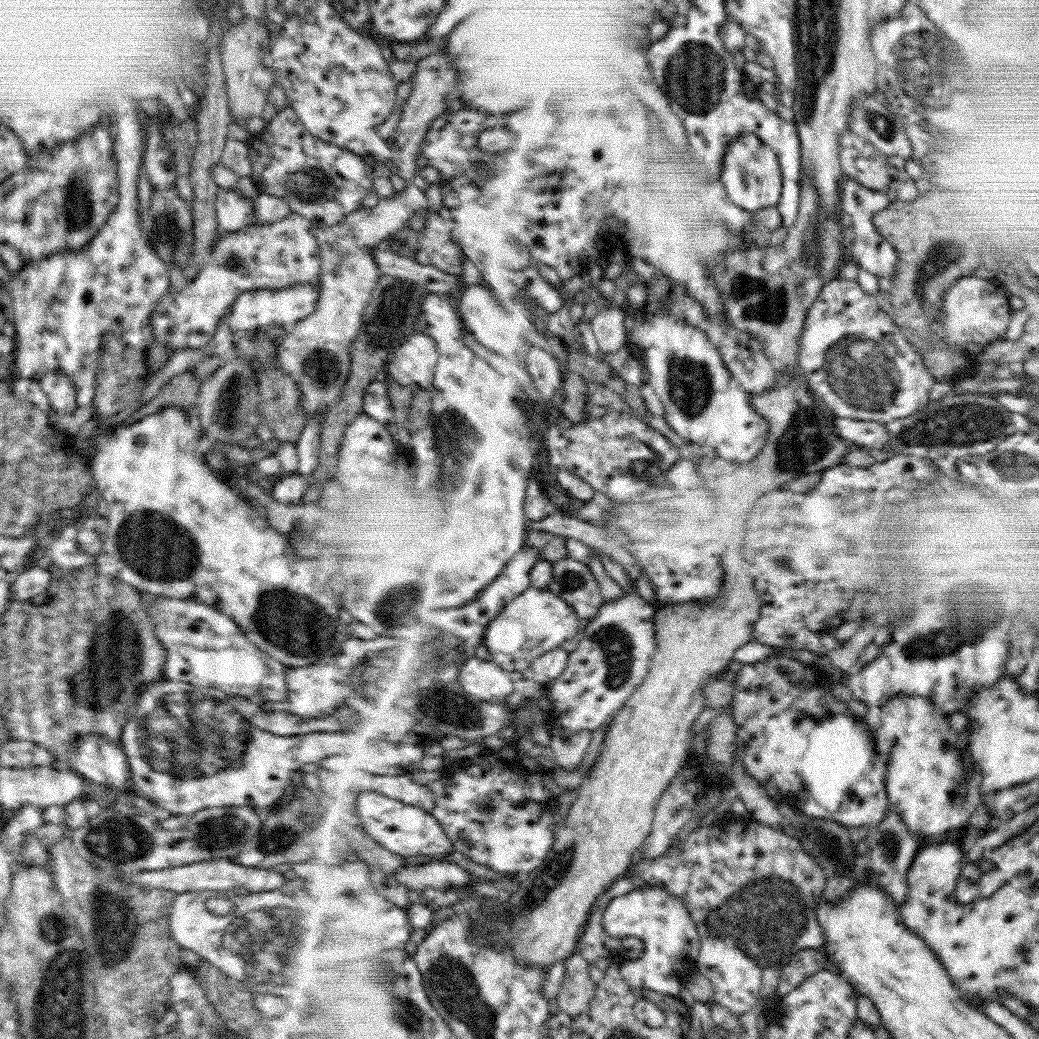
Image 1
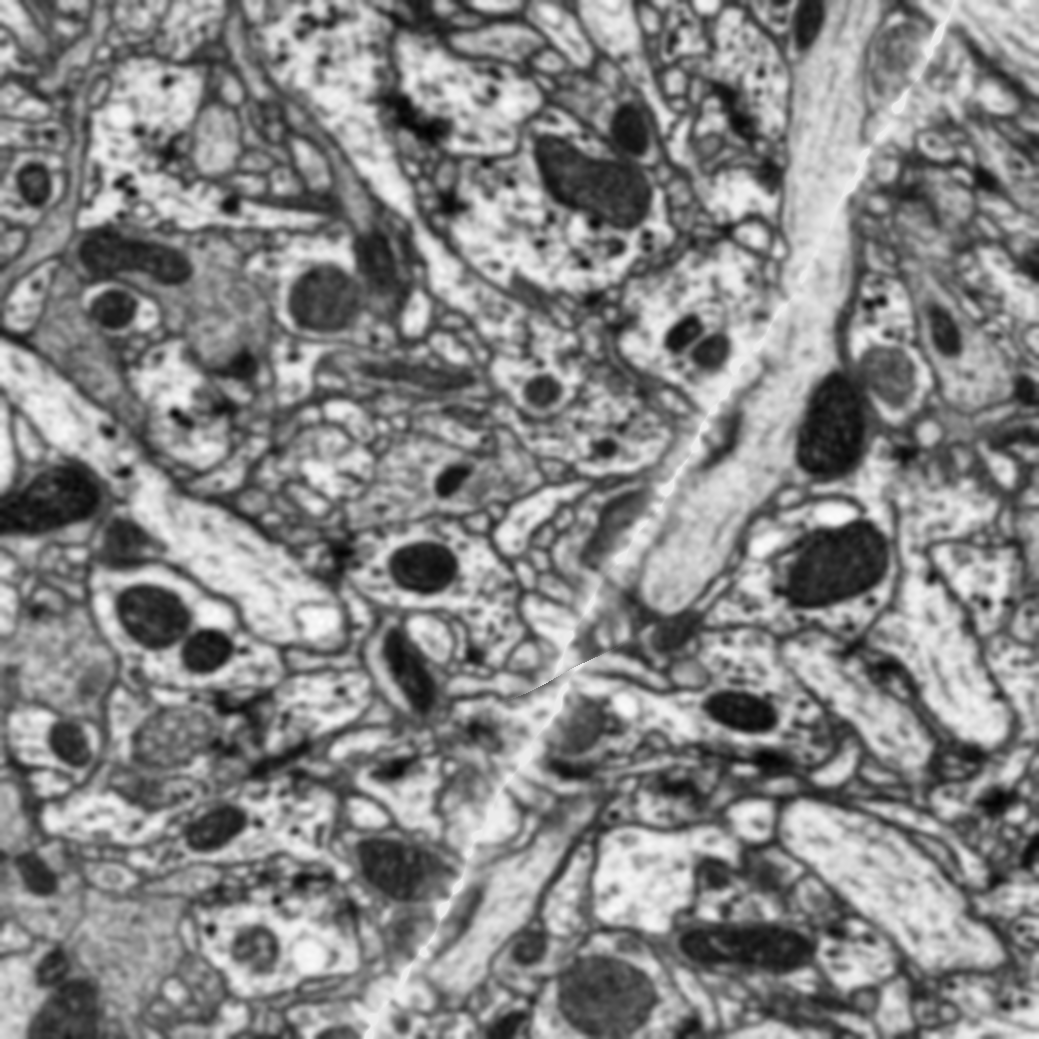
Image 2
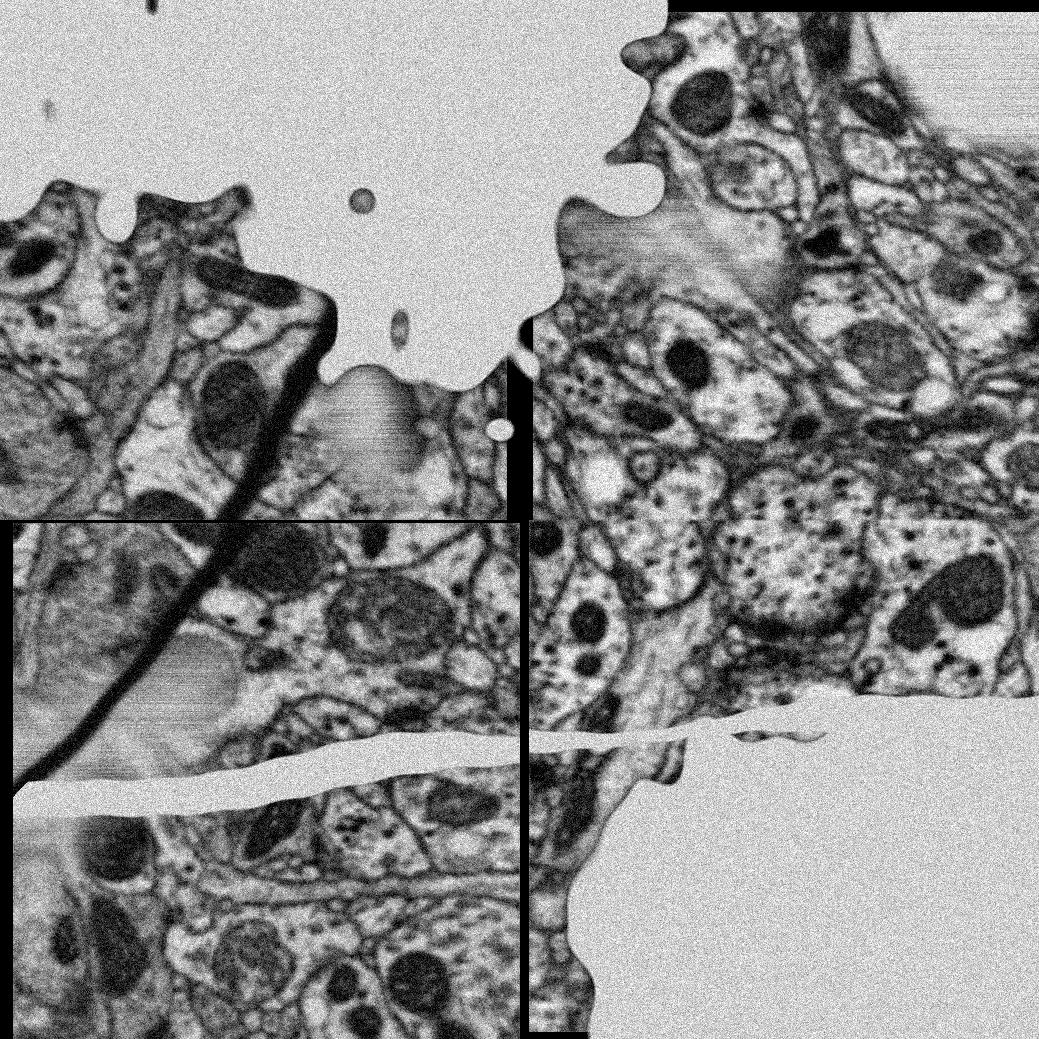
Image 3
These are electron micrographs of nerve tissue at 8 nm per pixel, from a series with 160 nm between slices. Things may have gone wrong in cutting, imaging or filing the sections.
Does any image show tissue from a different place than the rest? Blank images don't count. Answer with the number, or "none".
none

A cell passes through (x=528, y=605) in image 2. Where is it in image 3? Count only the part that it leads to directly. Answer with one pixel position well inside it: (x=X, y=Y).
(x=505, y=597)

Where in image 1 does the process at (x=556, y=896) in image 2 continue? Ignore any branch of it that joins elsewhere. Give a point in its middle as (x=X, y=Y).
(x=596, y=942)

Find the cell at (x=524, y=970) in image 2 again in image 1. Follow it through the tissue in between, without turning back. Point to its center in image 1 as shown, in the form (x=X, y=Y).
(x=579, y=988)

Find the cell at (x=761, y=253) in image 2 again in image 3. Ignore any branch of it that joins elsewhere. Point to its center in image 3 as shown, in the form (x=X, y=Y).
(x=749, y=177)

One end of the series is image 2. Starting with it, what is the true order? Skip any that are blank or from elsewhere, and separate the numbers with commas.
2, 1, 3

